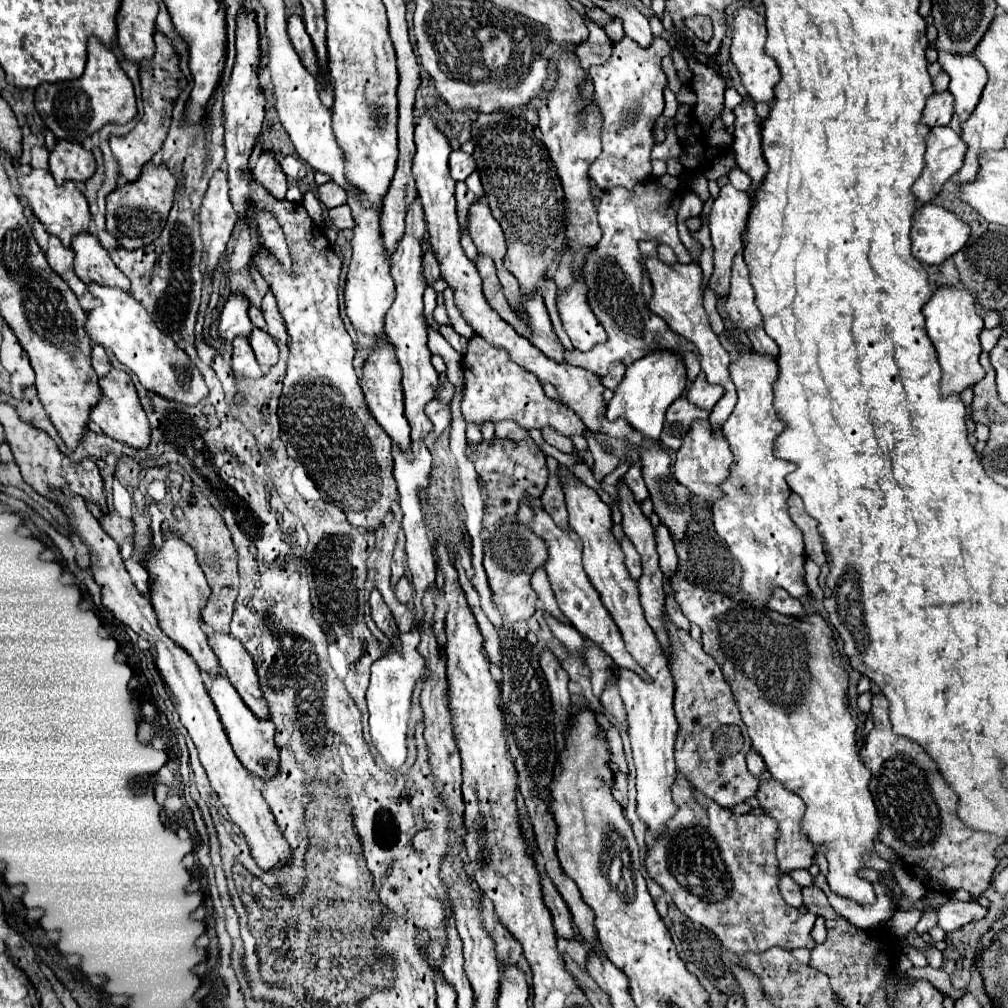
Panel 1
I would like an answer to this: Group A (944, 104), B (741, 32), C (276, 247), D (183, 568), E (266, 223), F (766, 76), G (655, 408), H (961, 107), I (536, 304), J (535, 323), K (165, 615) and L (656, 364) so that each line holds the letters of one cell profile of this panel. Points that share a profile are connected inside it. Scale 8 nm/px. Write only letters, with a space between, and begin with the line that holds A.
A
B F
C E
D K
G L
H
I J

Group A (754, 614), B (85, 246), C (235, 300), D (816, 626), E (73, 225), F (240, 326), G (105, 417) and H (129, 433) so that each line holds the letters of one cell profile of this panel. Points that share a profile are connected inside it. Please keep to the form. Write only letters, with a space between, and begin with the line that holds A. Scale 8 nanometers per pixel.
A D
B
C F
E
G H

